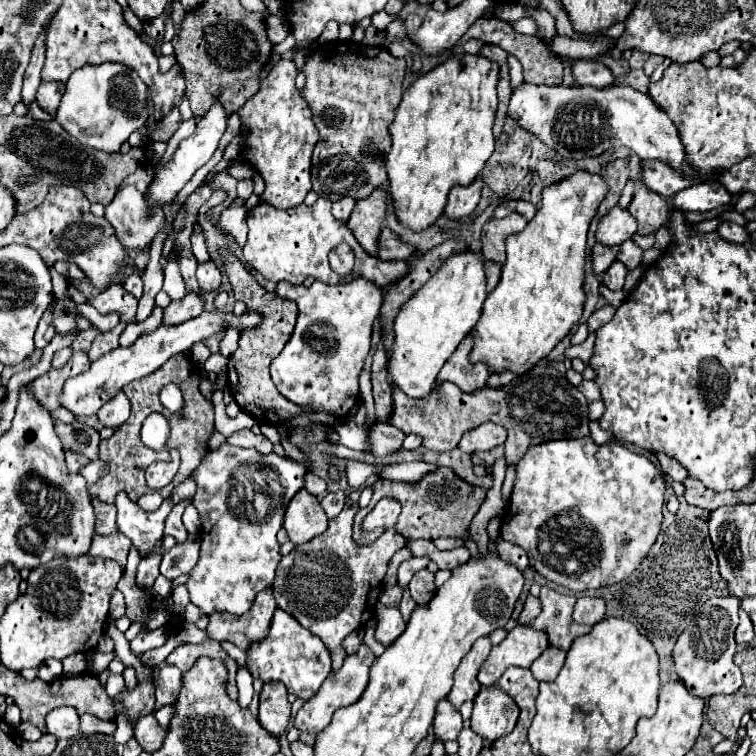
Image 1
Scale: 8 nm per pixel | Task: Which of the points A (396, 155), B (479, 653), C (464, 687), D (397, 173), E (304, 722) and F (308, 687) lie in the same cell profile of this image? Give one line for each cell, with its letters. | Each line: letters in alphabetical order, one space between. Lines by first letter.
A D
B C
E
F

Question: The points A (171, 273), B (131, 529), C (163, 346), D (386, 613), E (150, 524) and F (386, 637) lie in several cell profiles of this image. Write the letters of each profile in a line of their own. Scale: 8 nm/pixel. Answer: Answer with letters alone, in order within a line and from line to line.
A
B E
C
D F

